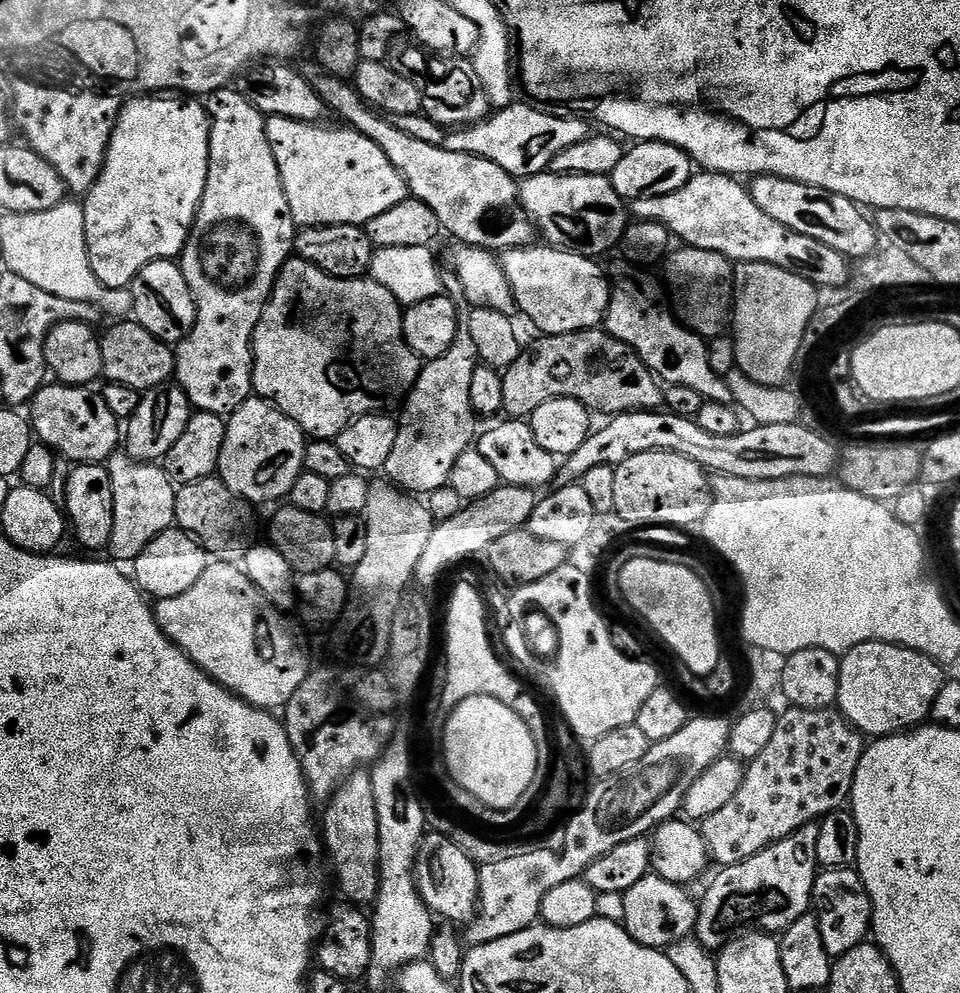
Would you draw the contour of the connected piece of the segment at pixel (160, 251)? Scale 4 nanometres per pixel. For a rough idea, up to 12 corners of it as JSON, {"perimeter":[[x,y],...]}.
{"perimeter":[[132,98],[83,197],[98,282],[176,260],[207,107]]}

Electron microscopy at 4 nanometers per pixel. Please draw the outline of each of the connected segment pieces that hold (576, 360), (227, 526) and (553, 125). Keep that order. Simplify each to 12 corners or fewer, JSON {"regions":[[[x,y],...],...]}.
{"regions":[[[603,327],[541,335],[503,369],[512,418],[574,398],[650,412],[661,381]],[[219,478],[176,493],[176,524],[209,557],[252,547],[249,505]],[[514,102],[450,129],[420,112],[397,130],[523,178],[590,134],[579,115]]]}

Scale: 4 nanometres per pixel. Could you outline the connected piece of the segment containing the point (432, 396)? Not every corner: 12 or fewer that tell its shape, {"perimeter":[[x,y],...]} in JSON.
{"perimeter":[[452,267],[461,318],[403,401],[382,469],[414,496],[445,487],[478,432],[472,307]]}

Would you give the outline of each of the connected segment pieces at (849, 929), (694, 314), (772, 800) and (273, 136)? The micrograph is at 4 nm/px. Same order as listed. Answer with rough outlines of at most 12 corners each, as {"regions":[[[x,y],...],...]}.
{"regions":[[[855,867],[823,869],[812,903],[829,956],[869,939],[870,894]],[[680,246],[663,265],[687,327],[711,338],[734,312],[734,264]],[[789,707],[702,822],[729,868],[849,803],[865,737]],[[267,117],[300,228],[367,226],[409,199],[353,128]]]}

